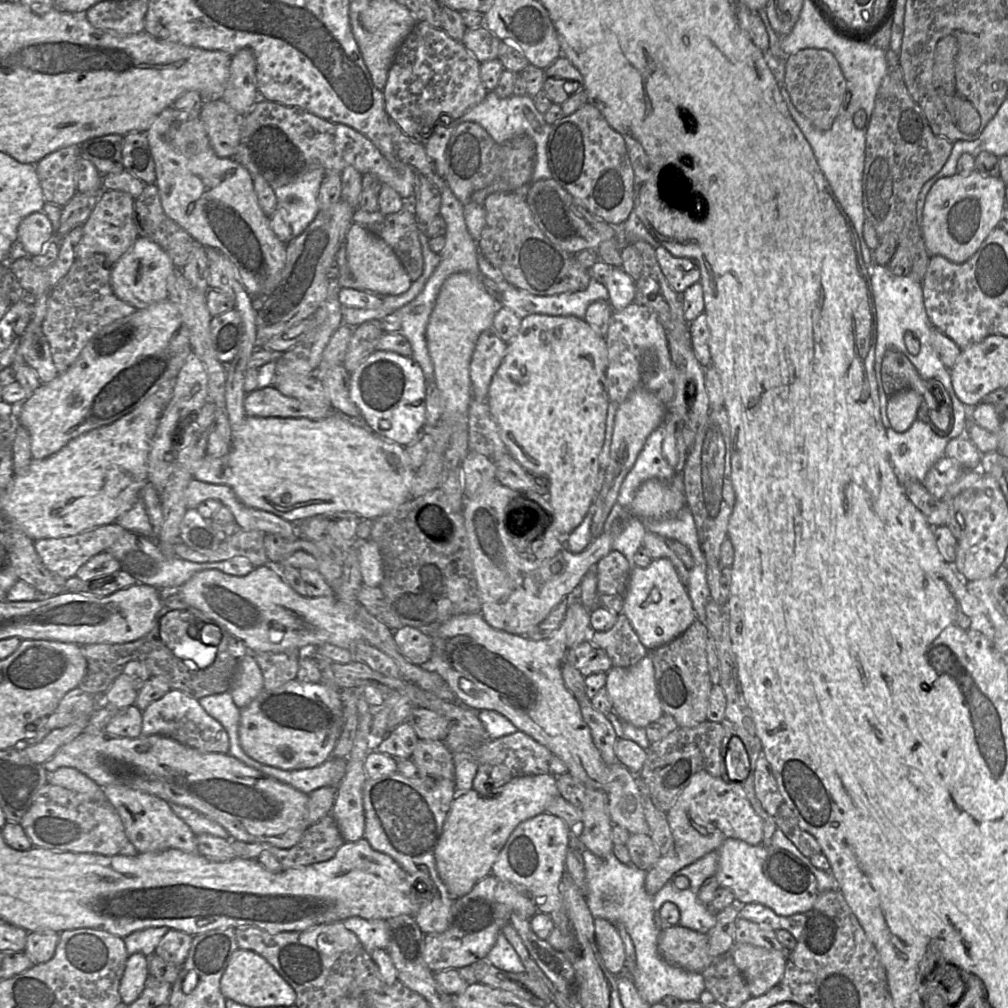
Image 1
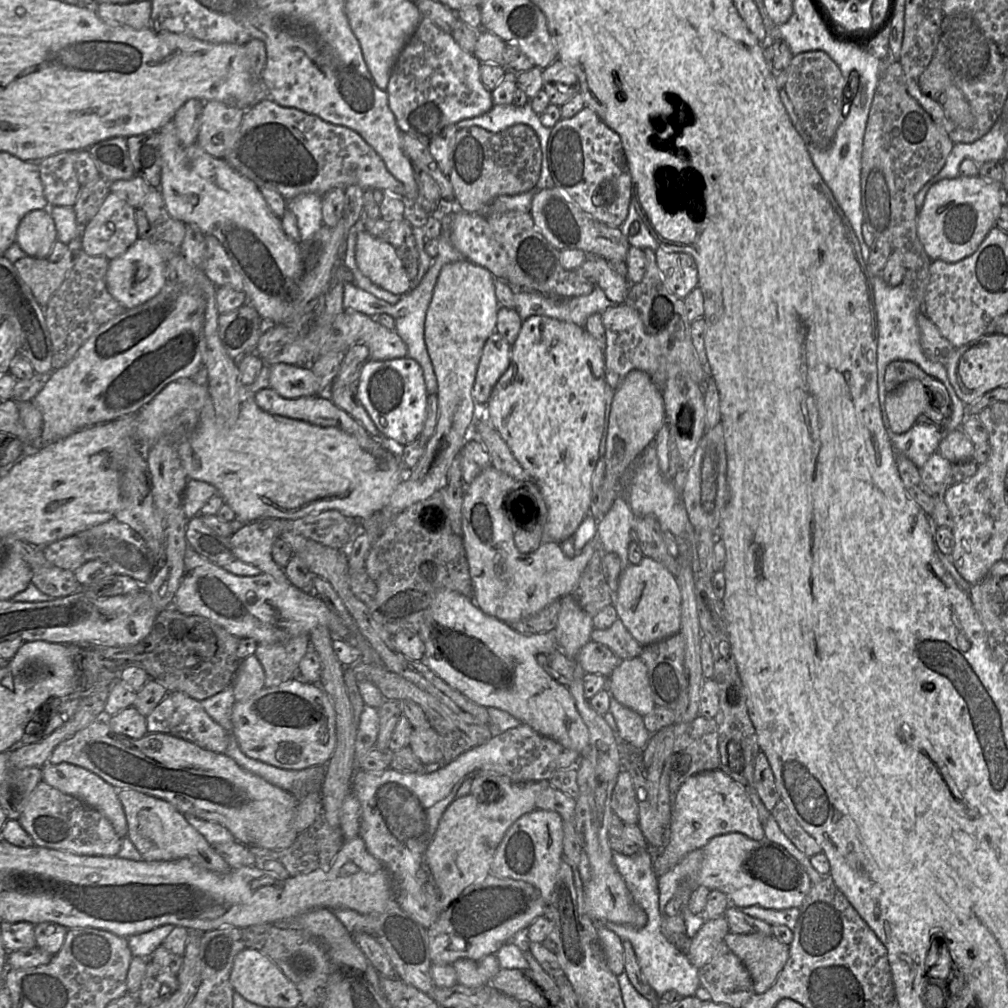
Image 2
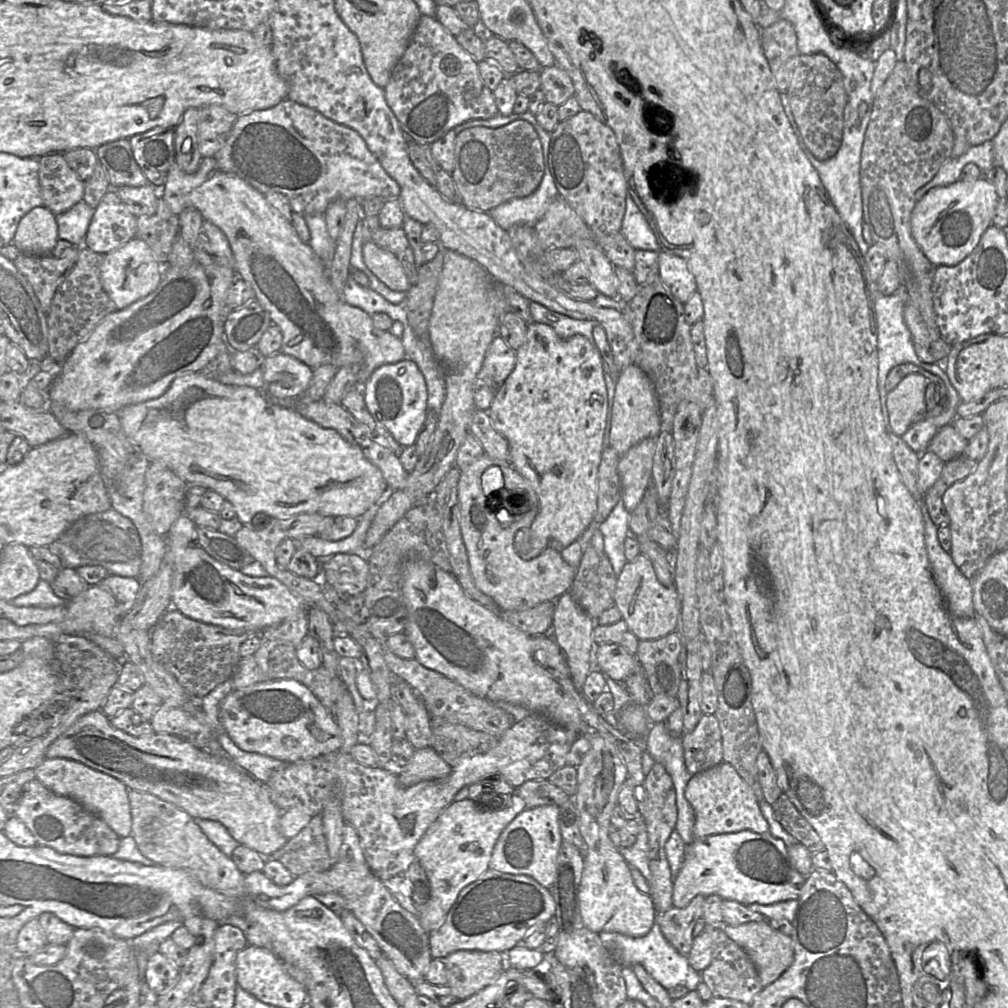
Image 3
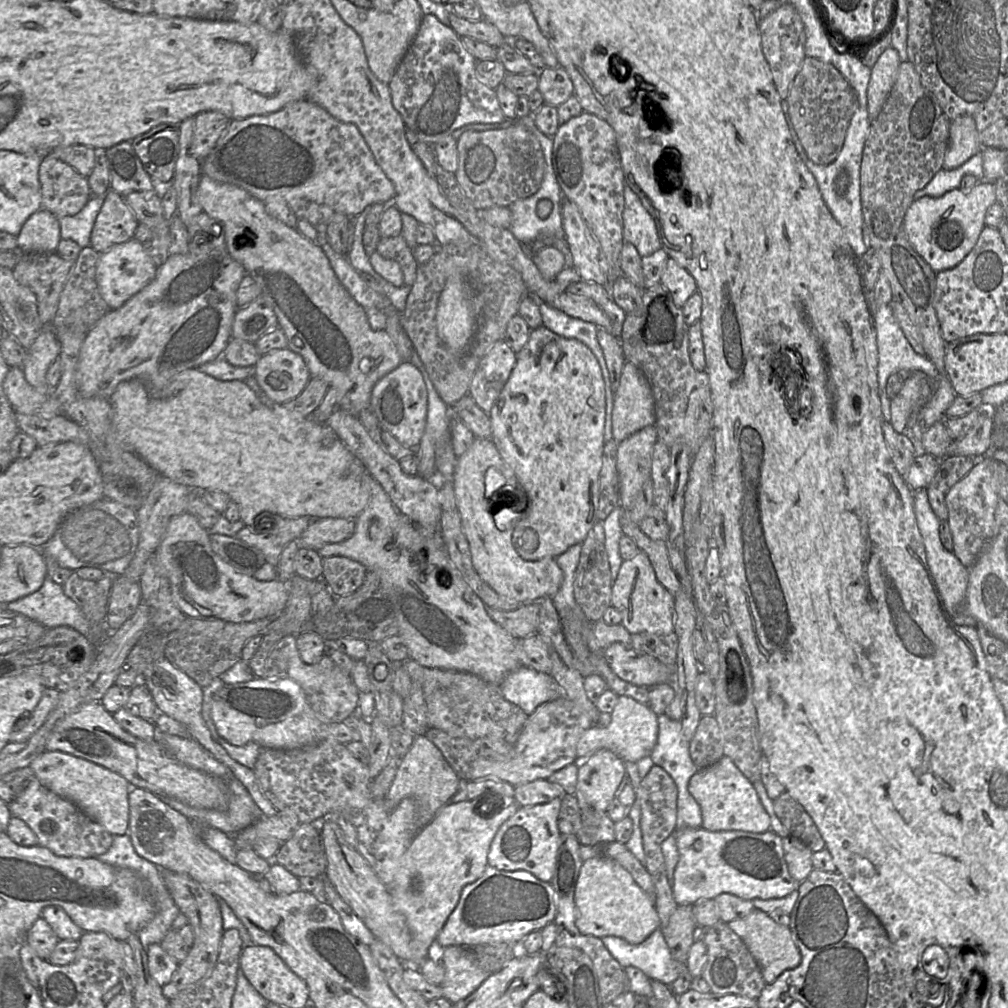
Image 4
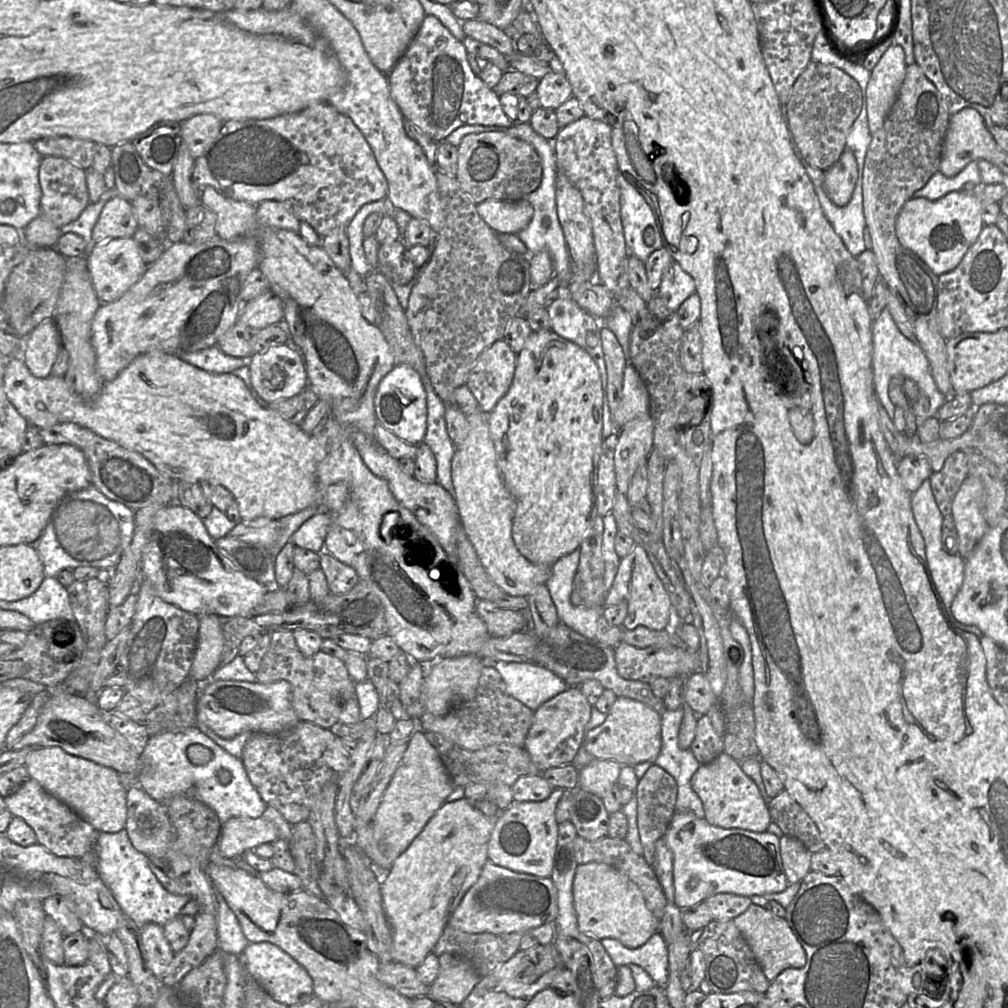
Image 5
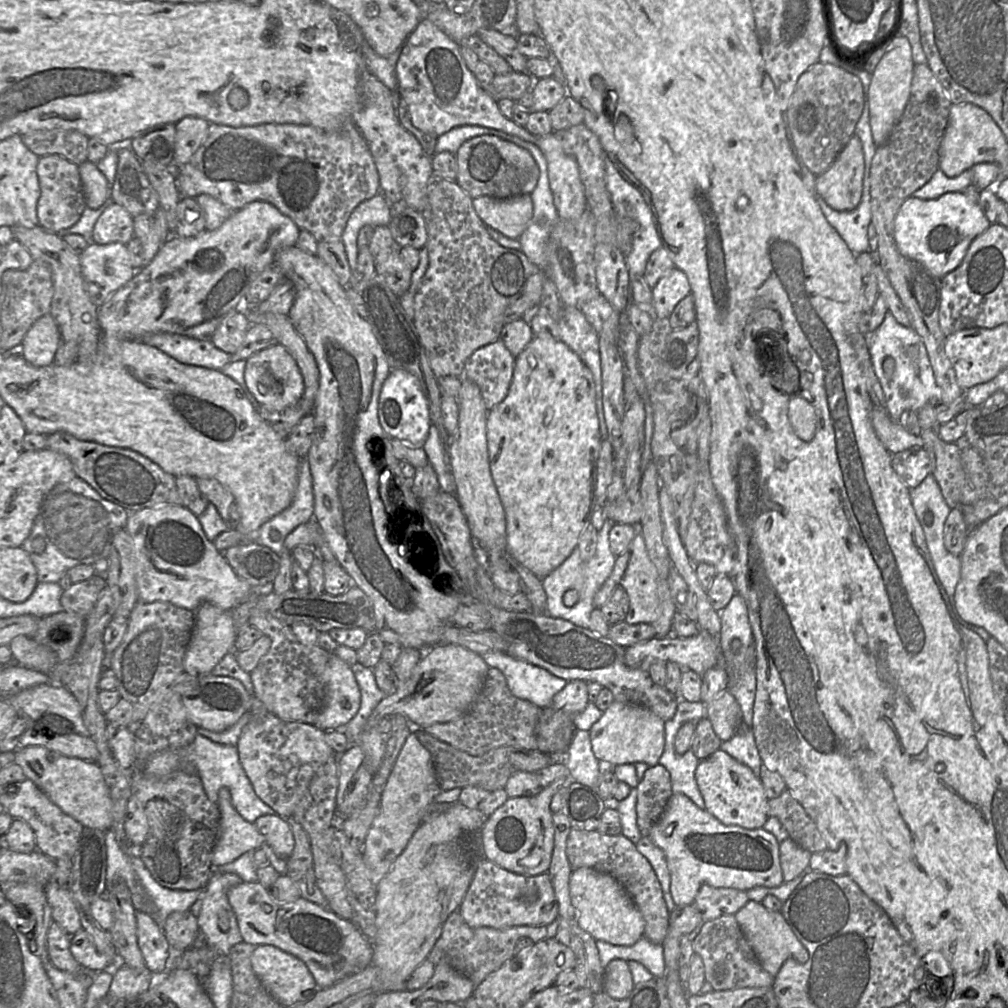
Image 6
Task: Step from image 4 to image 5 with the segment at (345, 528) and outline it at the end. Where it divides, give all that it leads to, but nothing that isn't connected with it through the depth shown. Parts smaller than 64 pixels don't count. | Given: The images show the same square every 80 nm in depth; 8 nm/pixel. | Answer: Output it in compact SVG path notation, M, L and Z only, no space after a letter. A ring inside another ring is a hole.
M327 511L318 513L304 522L291 536L290 541L315 552L324 548L328 530L332 524L333 515Z

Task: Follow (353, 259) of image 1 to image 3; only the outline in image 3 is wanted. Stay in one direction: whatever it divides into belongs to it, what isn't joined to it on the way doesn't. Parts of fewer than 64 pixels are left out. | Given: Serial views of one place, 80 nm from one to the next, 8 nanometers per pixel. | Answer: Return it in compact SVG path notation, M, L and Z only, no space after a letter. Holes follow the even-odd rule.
M367 241L362 246L363 260L369 270L393 291L407 292L411 286L398 258L391 252Z

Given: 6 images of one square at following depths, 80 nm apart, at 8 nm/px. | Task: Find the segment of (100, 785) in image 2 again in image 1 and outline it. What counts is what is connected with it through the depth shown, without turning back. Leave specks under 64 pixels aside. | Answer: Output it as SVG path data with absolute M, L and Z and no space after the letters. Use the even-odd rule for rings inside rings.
M60 767L53 772L47 772L47 783L84 794L91 800L106 800L103 788L75 768Z

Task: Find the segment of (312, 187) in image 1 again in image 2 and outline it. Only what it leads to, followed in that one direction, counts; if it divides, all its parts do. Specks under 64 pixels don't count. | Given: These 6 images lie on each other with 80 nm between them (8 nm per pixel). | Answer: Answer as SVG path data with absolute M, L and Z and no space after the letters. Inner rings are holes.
M315 193L301 194L287 201L287 210L297 219L301 240L307 240L323 225L322 197Z

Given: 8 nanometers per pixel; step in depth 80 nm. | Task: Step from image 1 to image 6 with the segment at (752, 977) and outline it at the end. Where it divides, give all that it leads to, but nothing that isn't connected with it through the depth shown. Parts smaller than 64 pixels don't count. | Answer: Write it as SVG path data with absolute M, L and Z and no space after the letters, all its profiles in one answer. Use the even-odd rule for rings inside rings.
M749 900L735 914L735 917L760 964L773 977L776 977L788 958L794 958L799 963L805 963L808 960L808 951L797 939L781 911L769 910L762 902Z

